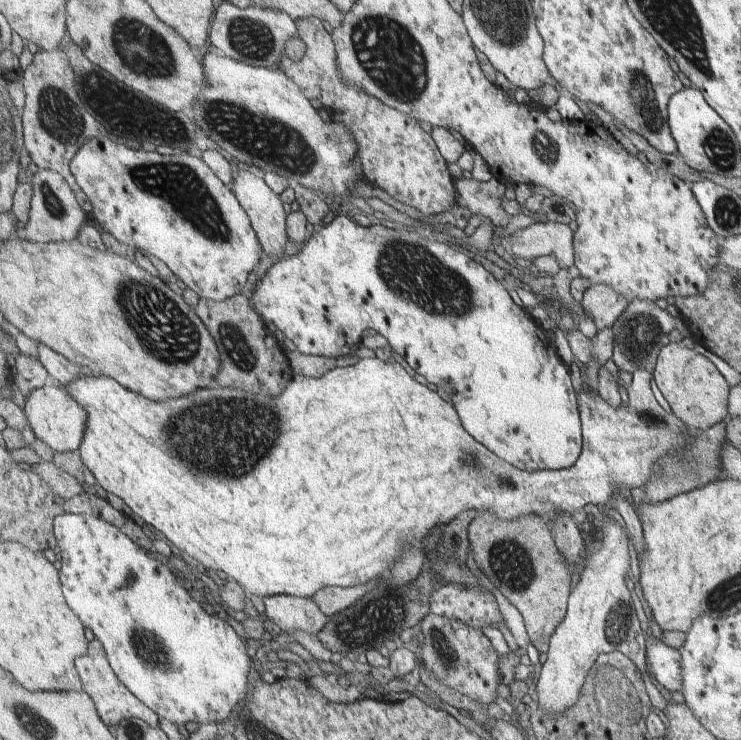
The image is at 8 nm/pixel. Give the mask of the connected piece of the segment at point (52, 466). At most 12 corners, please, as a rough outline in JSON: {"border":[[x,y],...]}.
{"border":[[58,464],[32,467],[66,499],[85,492],[83,483]]}

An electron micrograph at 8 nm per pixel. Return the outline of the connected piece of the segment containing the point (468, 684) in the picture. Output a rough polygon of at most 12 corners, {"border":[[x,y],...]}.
{"border":[[436,613],[422,662],[453,693],[500,701],[500,652],[480,628]]}

